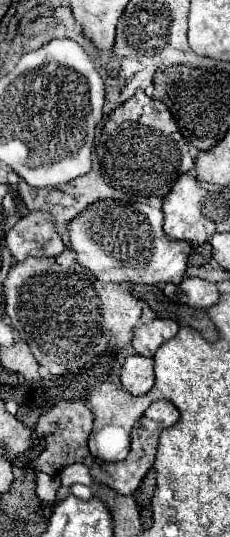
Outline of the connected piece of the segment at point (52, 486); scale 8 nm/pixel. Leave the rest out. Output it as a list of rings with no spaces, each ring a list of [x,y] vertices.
[[[36,472],[36,496],[42,504],[54,504],[58,488],[60,488],[58,476],[48,476],[44,472]]]

